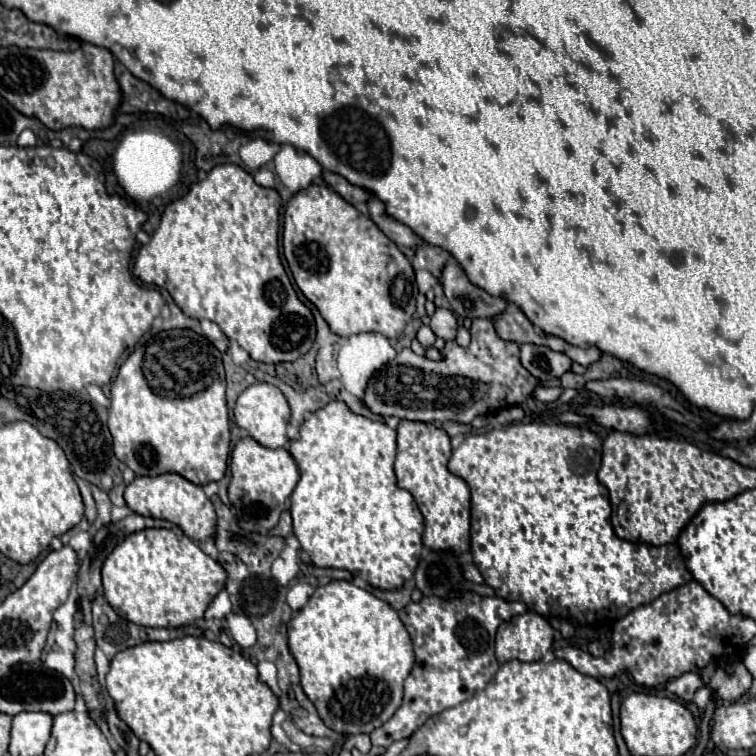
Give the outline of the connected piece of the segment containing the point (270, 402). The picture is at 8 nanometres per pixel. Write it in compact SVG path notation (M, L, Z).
M255 383L251 387L247 387L233 409L235 415L235 423L245 429L257 443L261 443L263 447L269 449L279 449L279 447L287 447L289 445L289 437L287 437L287 423L289 423L289 405L287 399L281 395L281 391L275 385L269 383Z

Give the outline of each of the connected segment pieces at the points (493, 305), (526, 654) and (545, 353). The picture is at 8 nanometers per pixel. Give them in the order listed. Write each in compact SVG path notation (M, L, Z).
M453 257L449 259L449 263L445 263L441 271L441 283L443 283L443 291L451 309L459 317L491 319L503 313L503 309L507 307L505 299L493 297L485 293L483 289L475 287Z
M527 611L499 625L495 639L495 657L499 663L507 663L511 659L539 661L551 649L551 645L551 623L545 617Z
M521 345L521 365L539 381L553 381L559 379L563 373L571 371L571 359L565 353L555 353L539 345Z

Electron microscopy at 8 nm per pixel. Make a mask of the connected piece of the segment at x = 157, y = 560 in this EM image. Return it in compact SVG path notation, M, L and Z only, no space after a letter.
M143 529L127 535L105 559L103 591L109 605L141 627L181 627L203 617L211 599L225 587L227 573L177 529Z

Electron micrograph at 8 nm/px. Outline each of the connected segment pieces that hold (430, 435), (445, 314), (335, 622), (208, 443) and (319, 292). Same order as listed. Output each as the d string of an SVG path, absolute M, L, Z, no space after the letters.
M417 421L399 423L395 475L397 485L413 495L425 517L423 545L431 551L457 551L461 555L469 551L469 487L461 477L449 473L449 457L449 435L441 427Z
M435 309L429 327L437 337L445 341L455 341L457 337L457 319L449 309Z
M331 581L327 585L319 585L309 597L307 605L289 621L287 637L289 651L301 671L301 687L329 729L343 735L369 735L375 727L381 727L387 719L391 719L401 705L403 681L411 673L415 661L413 645L397 611L389 603L377 599L373 593L355 587L349 581Z
M191 329L161 331L141 343L121 365L111 385L107 427L113 437L113 453L137 477L177 473L195 485L219 481L229 459L229 411L225 401L225 371L217 347Z
M311 185L289 199L283 219L283 255L299 291L317 307L329 329L339 337L381 333L395 339L415 313L415 273L407 257L367 215L359 213L327 185Z

